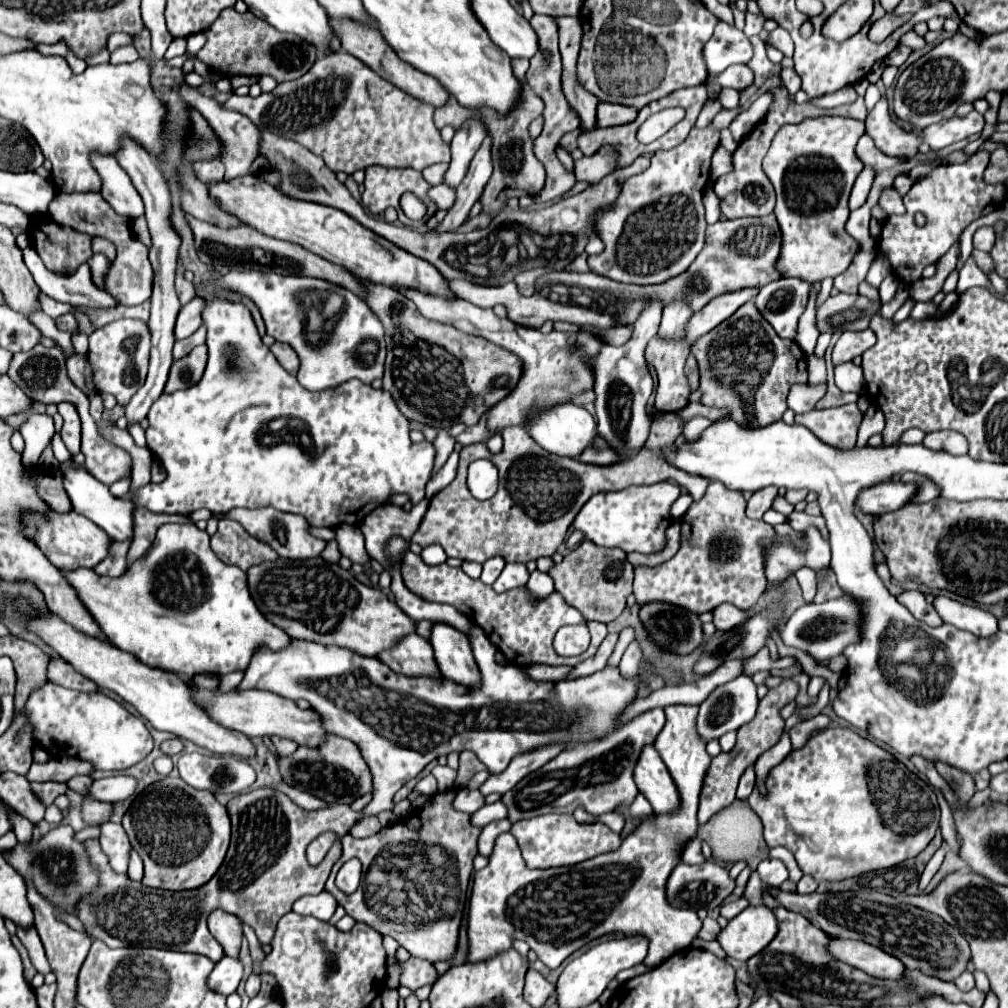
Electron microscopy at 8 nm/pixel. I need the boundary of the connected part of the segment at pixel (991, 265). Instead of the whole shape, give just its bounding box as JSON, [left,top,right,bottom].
[971,249,995,275]

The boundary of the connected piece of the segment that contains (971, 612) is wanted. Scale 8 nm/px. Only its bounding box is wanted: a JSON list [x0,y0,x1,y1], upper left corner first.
[933,595,999,637]

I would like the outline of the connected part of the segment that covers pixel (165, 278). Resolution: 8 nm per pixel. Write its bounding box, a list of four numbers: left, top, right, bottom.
[117,139,181,423]

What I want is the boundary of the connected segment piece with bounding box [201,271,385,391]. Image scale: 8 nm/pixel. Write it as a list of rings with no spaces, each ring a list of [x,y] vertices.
[[[229,271],[217,281],[203,283],[201,291],[207,293],[207,297],[217,297],[217,291],[235,291],[249,297],[261,311],[261,317],[267,325],[267,335],[289,343],[299,355],[301,367],[297,371],[297,379],[309,391],[321,391],[347,379],[371,383],[383,377],[383,325],[367,307],[367,303],[345,287],[313,277]]]

